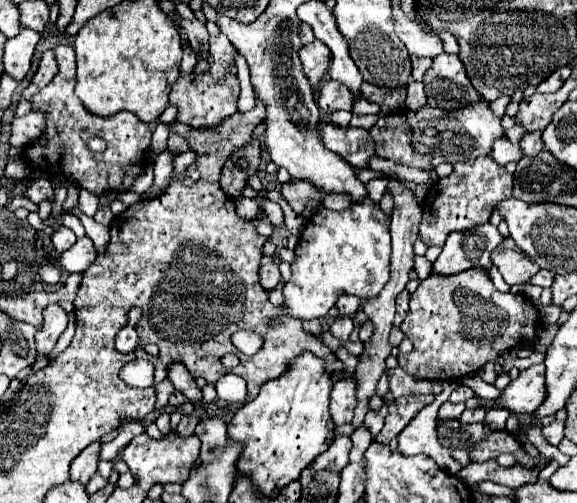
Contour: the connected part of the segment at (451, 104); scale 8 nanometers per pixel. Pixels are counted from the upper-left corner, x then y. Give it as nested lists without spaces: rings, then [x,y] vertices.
[[[438,54],[432,68],[424,76],[424,86],[428,104],[442,110],[460,110],[482,100],[466,76],[458,54]]]

